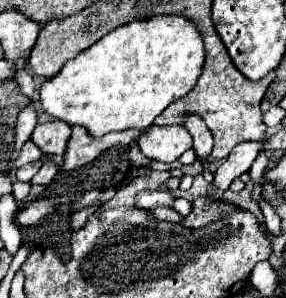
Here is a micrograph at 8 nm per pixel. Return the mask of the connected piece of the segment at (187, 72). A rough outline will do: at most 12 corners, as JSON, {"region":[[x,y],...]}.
{"region":[[190,20],[118,26],[40,88],[90,136],[150,128],[204,68]]}

